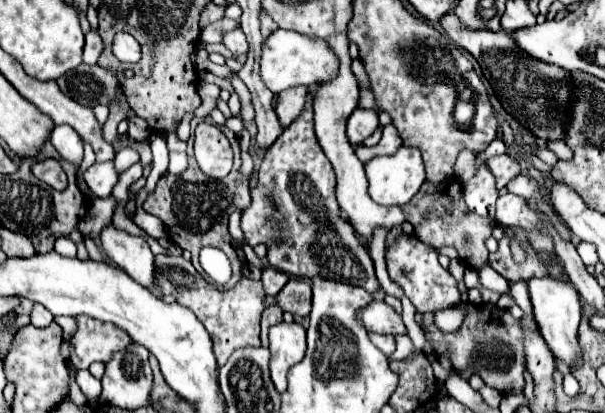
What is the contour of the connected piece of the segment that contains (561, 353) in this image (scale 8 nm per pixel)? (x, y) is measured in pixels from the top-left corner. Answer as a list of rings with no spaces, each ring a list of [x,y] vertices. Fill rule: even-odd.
[[[545,275],[541,279],[529,279],[529,295],[535,311],[537,325],[541,329],[543,339],[553,351],[557,361],[565,361],[569,367],[581,361],[581,349],[577,345],[577,327],[581,321],[581,301],[575,287],[565,279],[553,279],[553,275]]]

